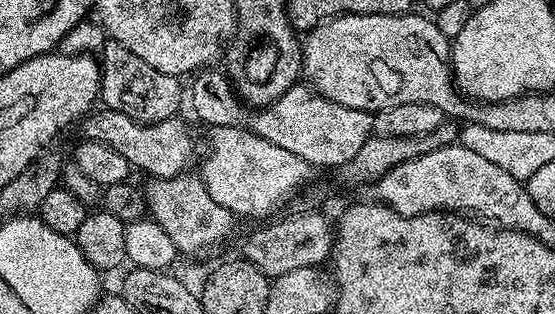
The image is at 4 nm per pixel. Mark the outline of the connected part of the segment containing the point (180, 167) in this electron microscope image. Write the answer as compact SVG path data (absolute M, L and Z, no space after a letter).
M100 109L89 114L83 120L84 139L97 139L102 145L110 145L126 157L129 168L146 171L146 175L155 179L169 179L175 175L185 174L192 163L192 154L196 151L196 143L192 140L192 131L183 123L180 117L158 121L157 123L142 123L132 120L126 113Z

